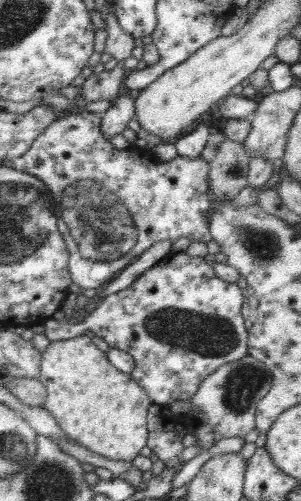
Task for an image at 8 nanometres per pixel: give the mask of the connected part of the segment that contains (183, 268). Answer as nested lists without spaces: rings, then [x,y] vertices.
[[[170,252],[156,265],[143,271],[130,287],[103,295],[98,307],[82,322],[72,324],[68,319],[58,321],[50,317],[43,323],[43,333],[50,341],[62,341],[92,331],[111,348],[129,353],[135,363],[129,373],[132,379],[144,389],[152,404],[168,406],[174,401],[188,401],[205,377],[221,365],[247,356],[249,330],[244,326],[242,305],[244,297],[237,283],[228,283],[216,277],[213,267],[203,257]]]

